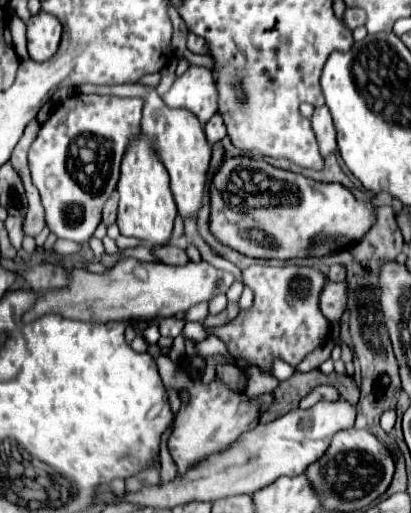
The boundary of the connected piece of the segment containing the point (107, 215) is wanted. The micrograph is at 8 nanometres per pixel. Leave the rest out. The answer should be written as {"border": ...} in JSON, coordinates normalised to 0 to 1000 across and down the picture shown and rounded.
{"border":[[[285,372],[265,384],[265,392],[255,396],[255,407],[251,407],[251,435],[265,442],[265,439],[275,439],[280,435],[280,427],[285,427],[285,392],[290,392],[290,380],[285,380]]]}

